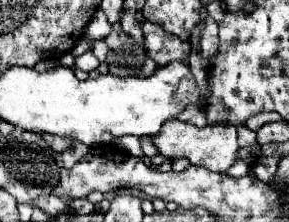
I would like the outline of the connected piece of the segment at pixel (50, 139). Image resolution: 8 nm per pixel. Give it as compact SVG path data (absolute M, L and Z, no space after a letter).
M43 135L43 139L45 139L45 143L53 149L53 151L57 151L57 153L63 153L69 145L71 145L71 139L67 139L67 137L55 137L55 135Z

